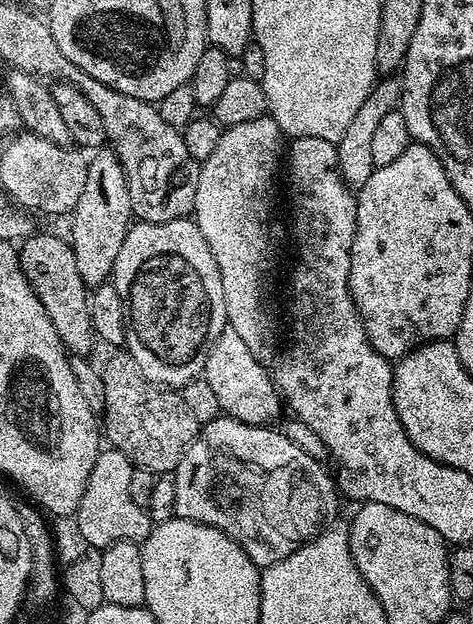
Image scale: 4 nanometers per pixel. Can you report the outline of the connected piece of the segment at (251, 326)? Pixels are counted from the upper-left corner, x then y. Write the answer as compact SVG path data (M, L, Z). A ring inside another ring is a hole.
M269 114L225 128L220 141L216 141L216 149L212 149L208 158L201 160L192 212L192 218L200 233L204 233L204 241L208 241L208 249L212 249L212 257L216 257L216 265L220 269L227 324L244 340L244 345L252 349L252 357L264 364L269 364L279 354L278 319L270 304L270 270L274 267L274 251L270 248L270 198L274 195L278 158L284 155L282 142L283 133Z

